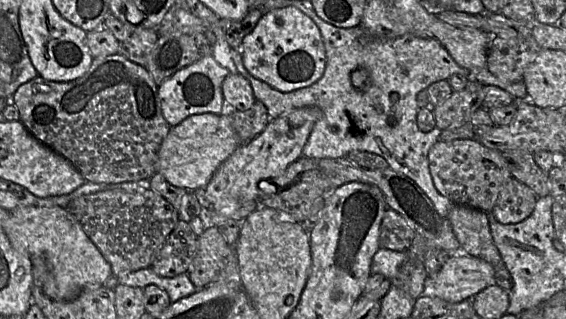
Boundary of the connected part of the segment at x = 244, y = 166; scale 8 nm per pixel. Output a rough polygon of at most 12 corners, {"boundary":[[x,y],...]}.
{"boundary":[[314,107],[270,120],[204,188],[229,217],[302,157]]}

